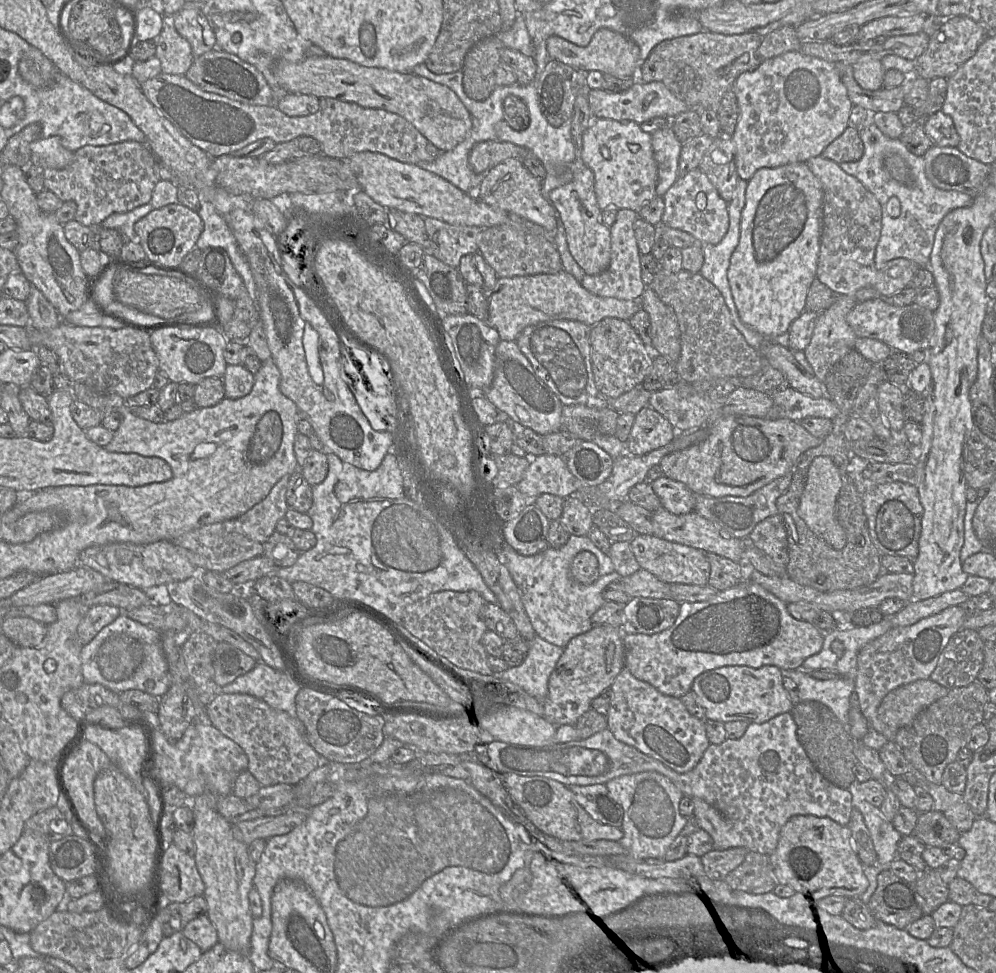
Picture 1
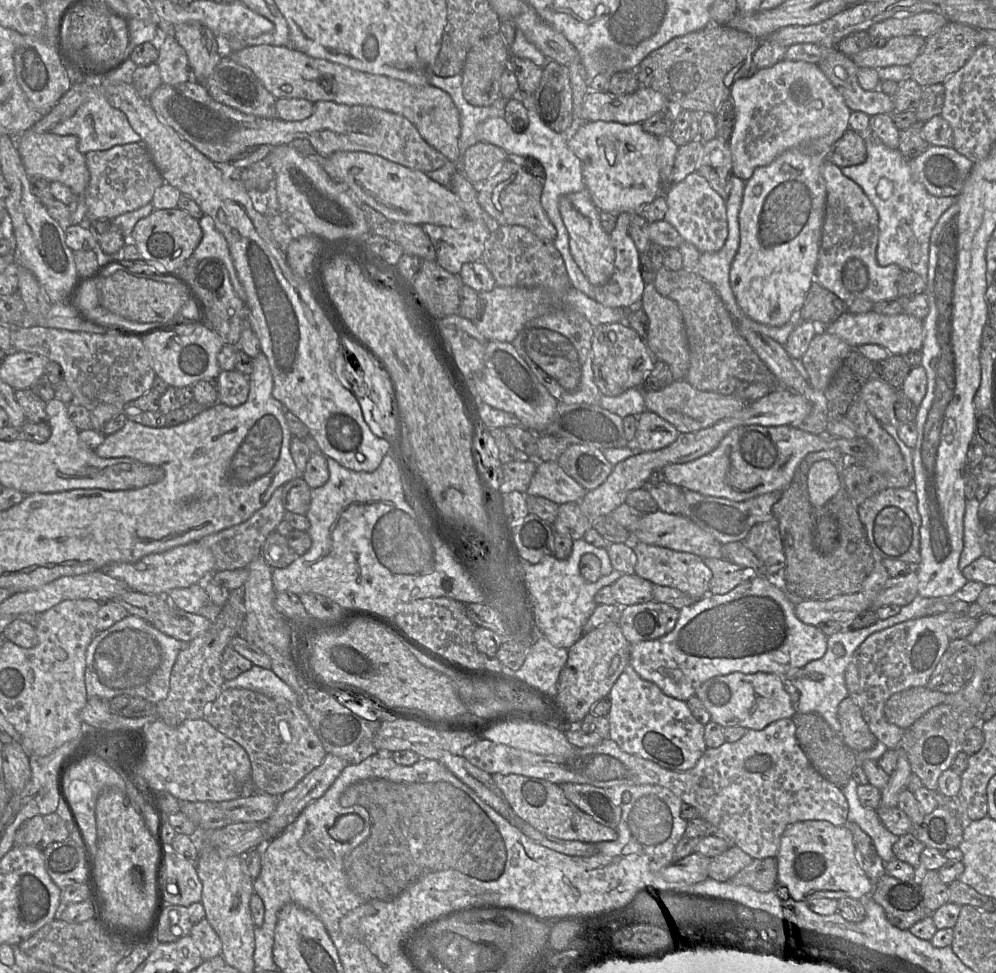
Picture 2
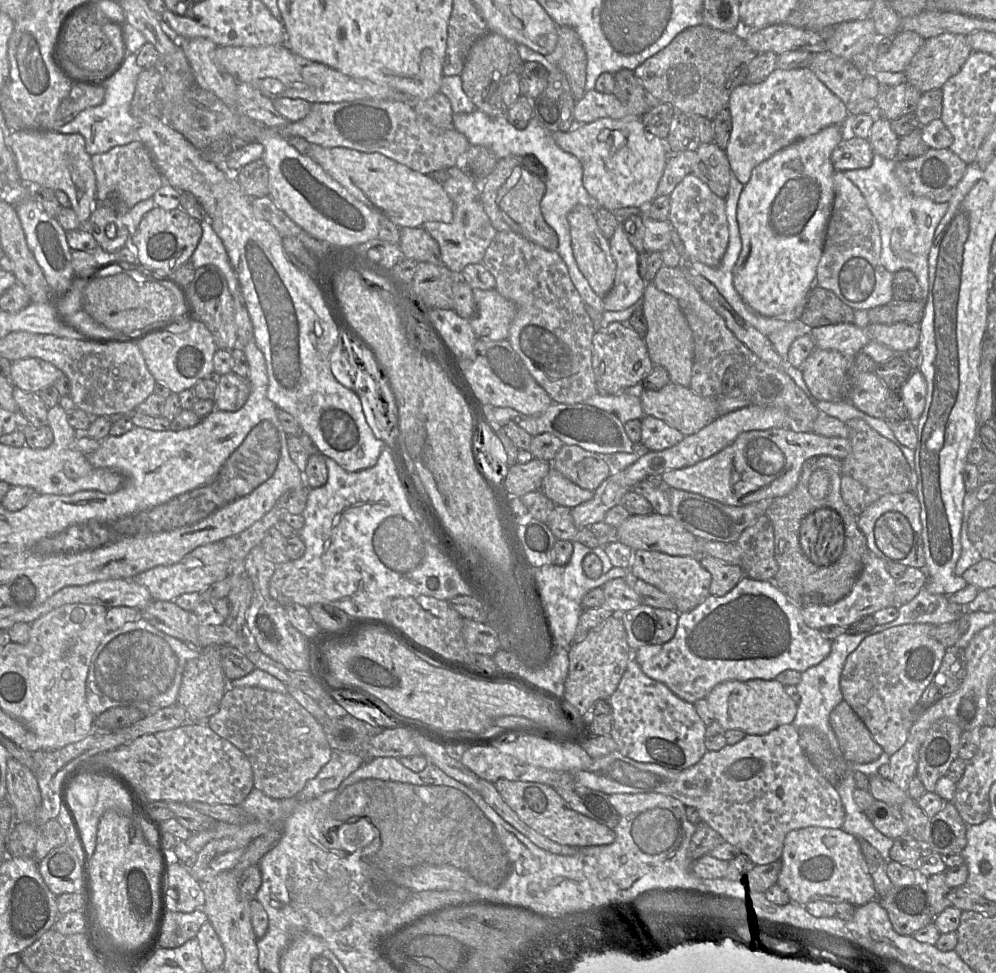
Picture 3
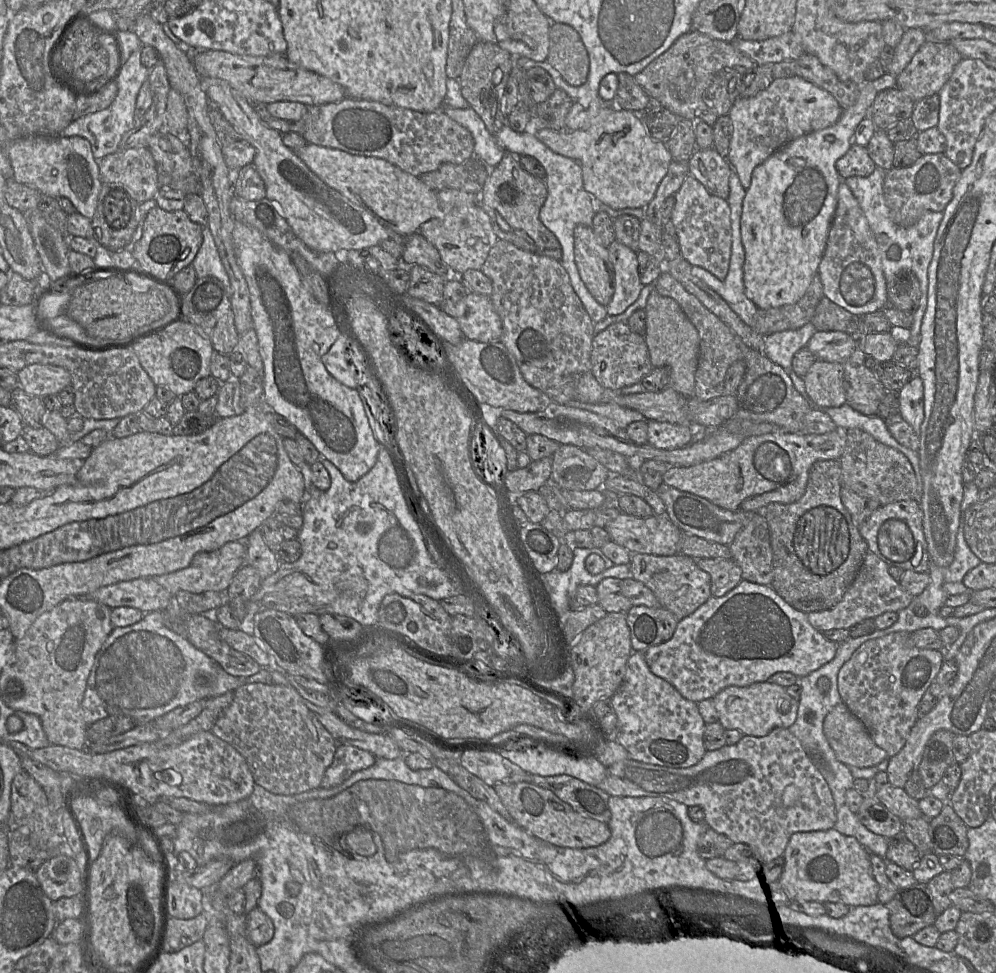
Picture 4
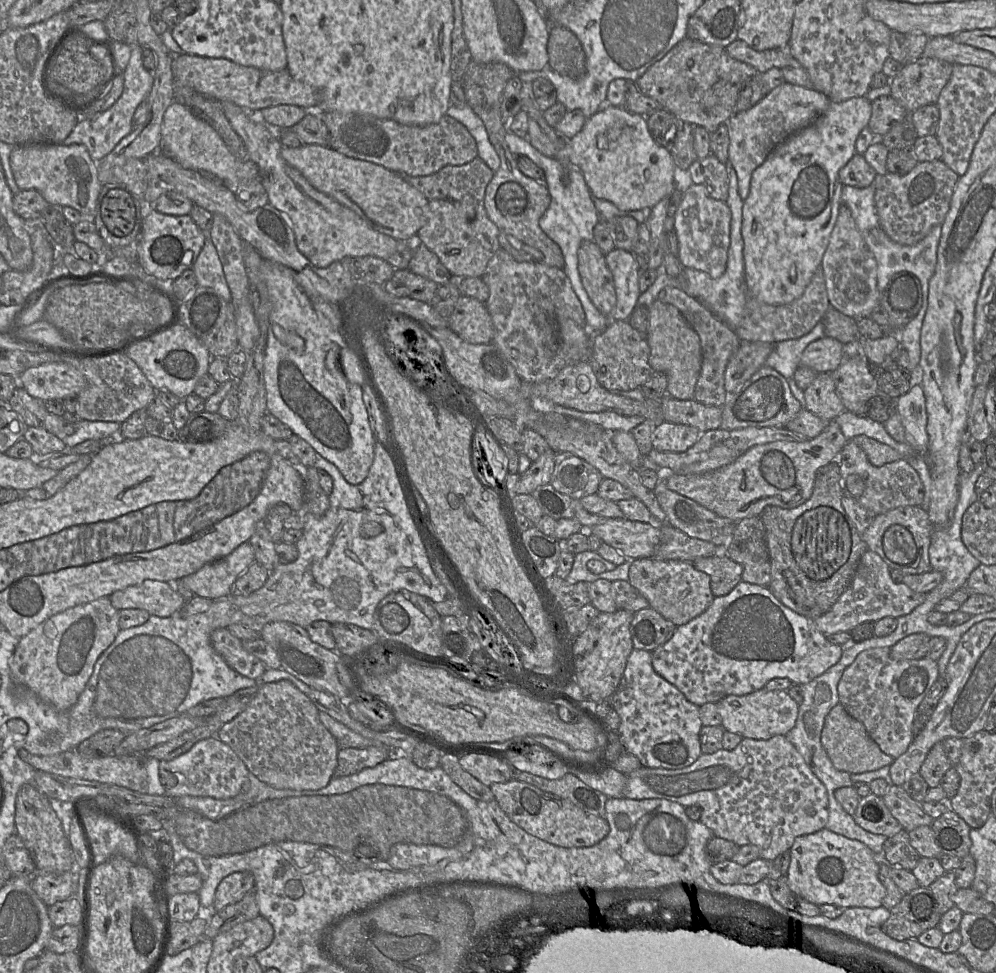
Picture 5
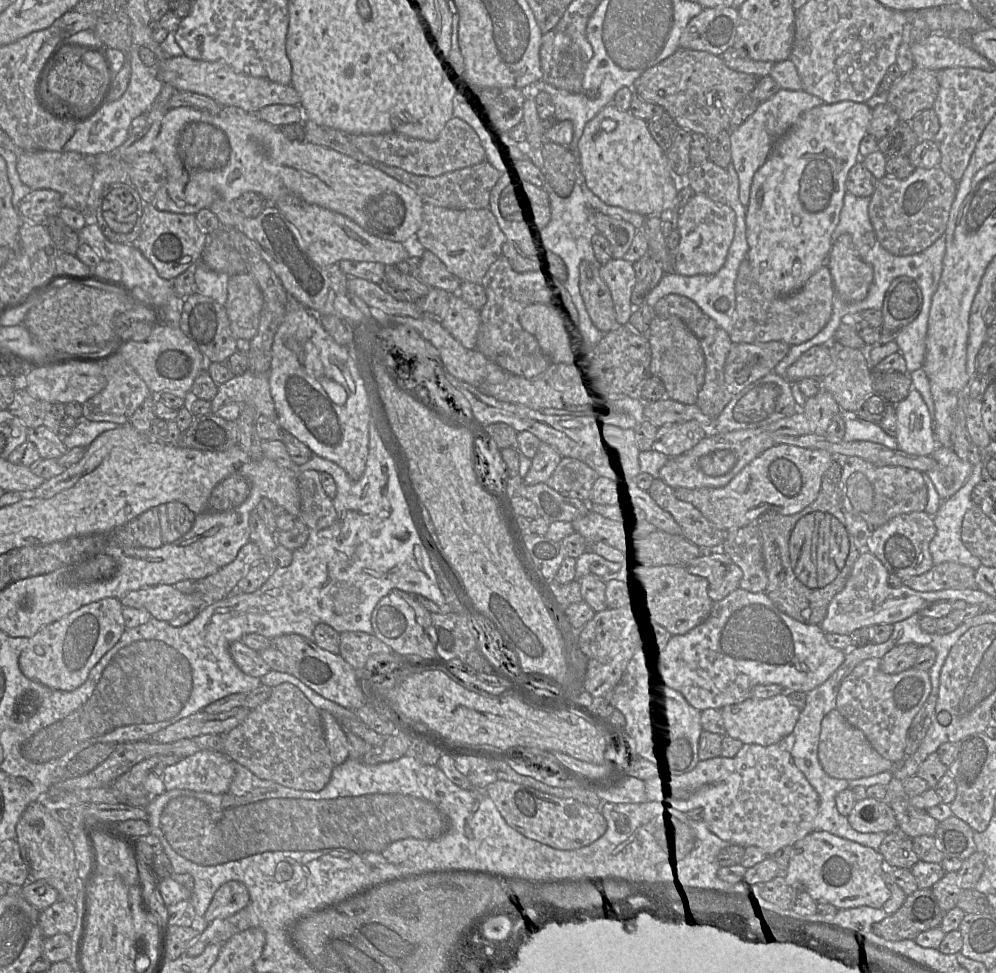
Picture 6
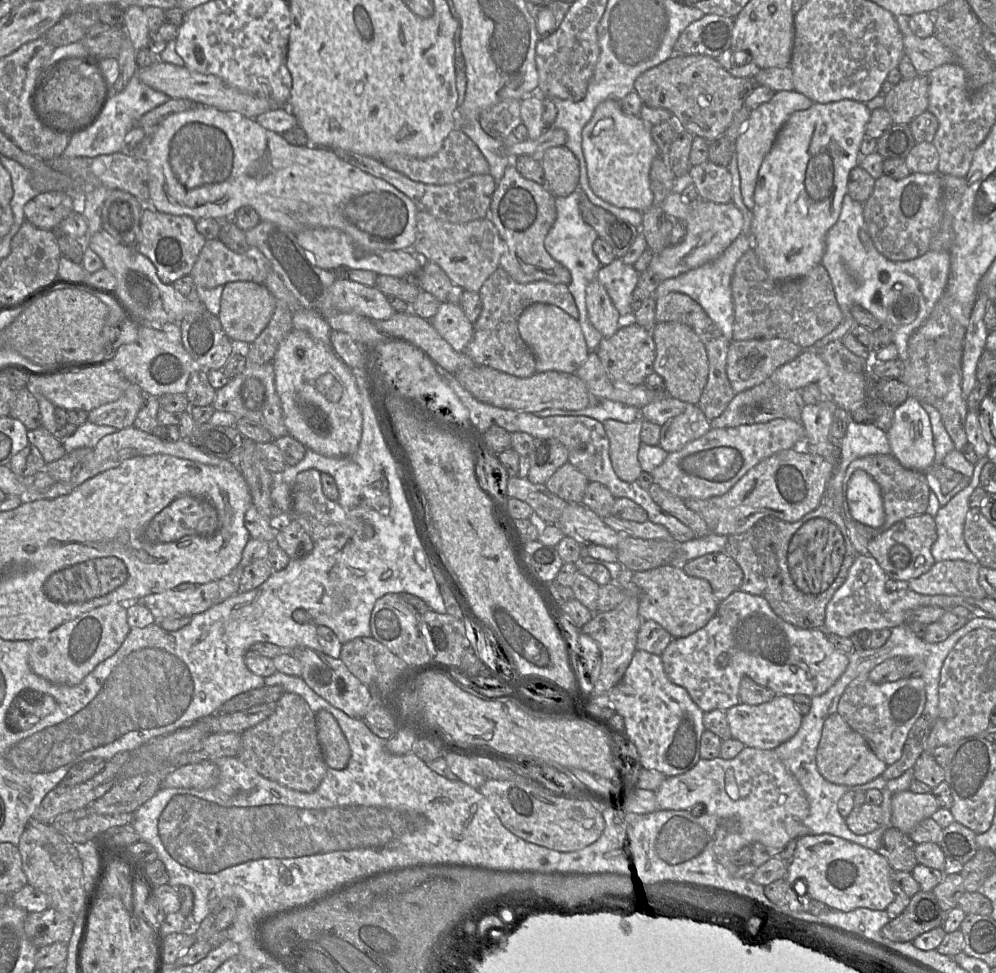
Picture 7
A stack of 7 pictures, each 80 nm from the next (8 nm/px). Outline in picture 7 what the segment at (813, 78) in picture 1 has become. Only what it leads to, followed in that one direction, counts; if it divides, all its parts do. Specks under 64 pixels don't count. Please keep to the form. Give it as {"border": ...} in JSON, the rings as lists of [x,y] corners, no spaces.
{"border":[[[795,90],[780,91],[776,92],[769,102],[761,104],[751,111],[747,124],[735,141],[741,194],[743,203],[749,211],[753,212],[755,206],[754,191],[760,167],[772,149],[779,131],[793,113],[806,110],[812,105],[811,99]]]}

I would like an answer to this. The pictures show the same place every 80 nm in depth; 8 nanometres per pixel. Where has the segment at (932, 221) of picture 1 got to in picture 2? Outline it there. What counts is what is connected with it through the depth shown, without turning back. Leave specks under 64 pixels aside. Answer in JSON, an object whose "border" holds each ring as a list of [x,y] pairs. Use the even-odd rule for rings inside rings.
{"border":[[[870,129],[858,132],[867,148],[867,159],[862,164],[840,167],[843,174],[862,187],[879,216],[879,241],[876,251],[877,262],[881,266],[897,264],[903,270],[911,270],[926,281],[931,233],[941,215],[952,206],[957,197],[937,197],[930,194],[926,187],[913,175],[910,161],[898,148],[887,147]],[[886,178],[893,184],[893,192],[887,199],[878,196],[878,182]]]}

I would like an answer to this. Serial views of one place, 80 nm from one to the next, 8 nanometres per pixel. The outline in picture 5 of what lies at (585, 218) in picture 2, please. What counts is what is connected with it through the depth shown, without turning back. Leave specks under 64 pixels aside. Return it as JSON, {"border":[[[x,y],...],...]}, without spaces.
{"border":[[[594,240],[584,241],[578,249],[578,271],[582,285],[594,306],[609,316],[616,305],[614,279],[606,255]]]}

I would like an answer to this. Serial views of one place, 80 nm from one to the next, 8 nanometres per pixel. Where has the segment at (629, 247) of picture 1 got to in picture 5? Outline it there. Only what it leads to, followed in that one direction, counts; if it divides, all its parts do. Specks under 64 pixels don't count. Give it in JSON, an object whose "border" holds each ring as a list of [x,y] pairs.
{"border":[[[614,248],[606,255],[606,263],[613,275],[614,287],[616,292],[616,305],[612,313],[608,316],[609,320],[628,321],[641,294],[639,290],[639,266],[637,258],[632,252]]]}

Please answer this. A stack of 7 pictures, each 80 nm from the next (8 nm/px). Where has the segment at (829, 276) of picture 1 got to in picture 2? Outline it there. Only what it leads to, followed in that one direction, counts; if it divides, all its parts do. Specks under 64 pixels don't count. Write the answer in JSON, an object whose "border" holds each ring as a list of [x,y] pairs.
{"border":[[[827,161],[823,167],[823,176],[826,182],[827,200],[815,280],[844,302],[864,299],[876,303],[897,298],[897,280],[903,269],[897,264],[881,266],[877,262],[879,216],[876,208],[862,187],[845,176],[837,165]]]}

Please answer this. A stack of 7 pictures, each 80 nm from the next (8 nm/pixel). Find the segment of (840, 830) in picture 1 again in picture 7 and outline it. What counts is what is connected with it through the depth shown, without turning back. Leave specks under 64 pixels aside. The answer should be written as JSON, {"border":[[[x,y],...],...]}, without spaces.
{"border":[[[828,833],[804,835],[797,839],[797,847],[788,863],[785,879],[794,885],[798,895],[808,893],[832,910],[851,911],[856,908],[886,910],[894,900],[891,890],[893,869],[877,851],[863,847]]]}

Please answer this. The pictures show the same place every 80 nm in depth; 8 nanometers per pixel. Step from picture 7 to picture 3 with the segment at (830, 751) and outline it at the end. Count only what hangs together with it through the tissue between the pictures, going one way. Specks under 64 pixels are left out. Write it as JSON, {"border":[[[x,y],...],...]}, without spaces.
{"border":[[[846,701],[832,710],[829,721],[847,763],[871,763],[884,752]]]}

